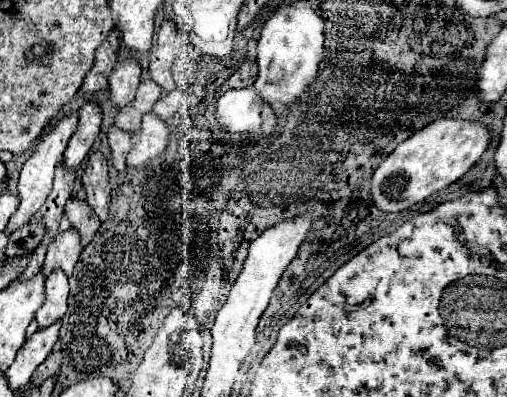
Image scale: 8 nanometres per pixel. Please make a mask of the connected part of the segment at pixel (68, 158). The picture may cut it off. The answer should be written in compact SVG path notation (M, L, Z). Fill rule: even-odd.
M86 103L80 107L80 121L78 127L66 147L64 153L64 165L70 169L78 169L82 159L88 155L94 139L100 133L100 123L102 123L102 111L96 103Z

